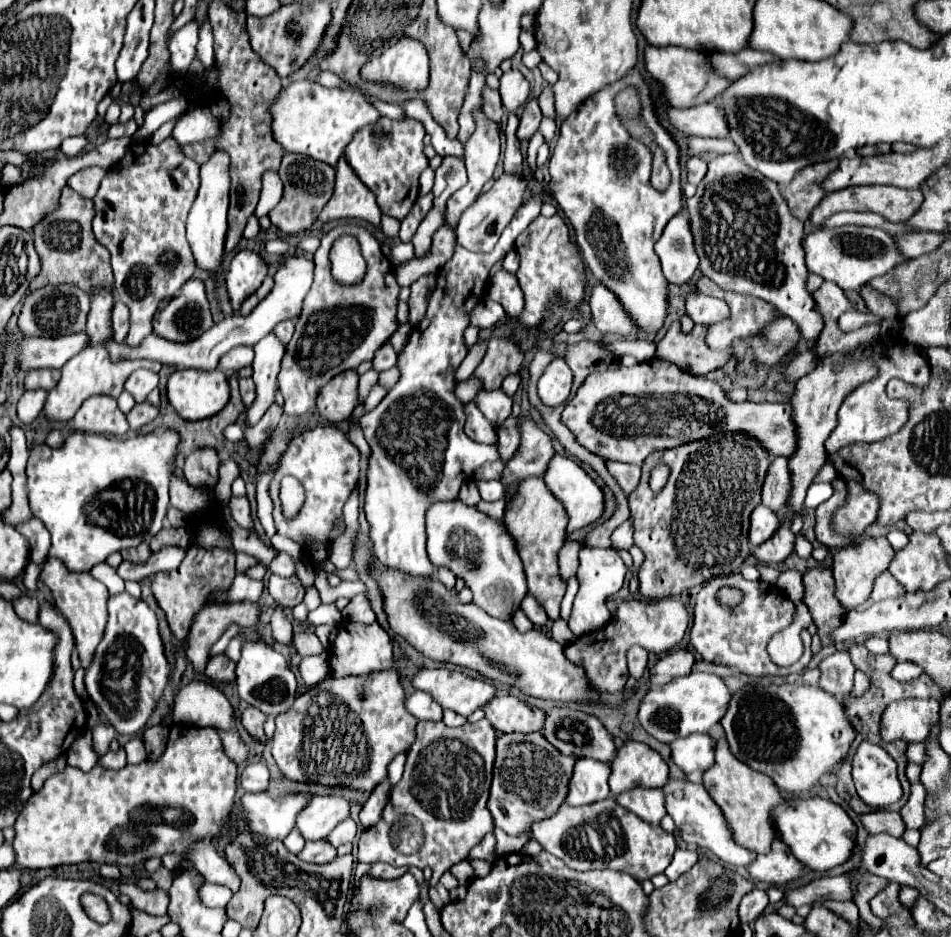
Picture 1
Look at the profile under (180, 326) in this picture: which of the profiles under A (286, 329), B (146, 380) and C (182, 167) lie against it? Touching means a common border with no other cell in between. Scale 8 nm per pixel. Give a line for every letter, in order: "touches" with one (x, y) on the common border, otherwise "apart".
A: apart
B: apart
C: touches (180, 287)

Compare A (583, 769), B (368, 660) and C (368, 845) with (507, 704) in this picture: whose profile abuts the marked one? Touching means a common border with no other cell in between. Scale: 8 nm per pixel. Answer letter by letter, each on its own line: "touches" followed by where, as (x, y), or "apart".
A: apart
B: apart
C: touches (490, 724)

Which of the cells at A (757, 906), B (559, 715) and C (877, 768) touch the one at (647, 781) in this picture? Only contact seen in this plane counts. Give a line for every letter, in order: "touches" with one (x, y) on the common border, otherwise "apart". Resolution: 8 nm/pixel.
A: apart
B: touches (614, 755)
C: apart

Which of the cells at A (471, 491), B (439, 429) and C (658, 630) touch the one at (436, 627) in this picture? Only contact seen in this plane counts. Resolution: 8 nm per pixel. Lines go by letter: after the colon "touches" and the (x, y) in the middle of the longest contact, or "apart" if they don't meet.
A: apart
B: touches (403, 572)
C: touches (585, 673)

